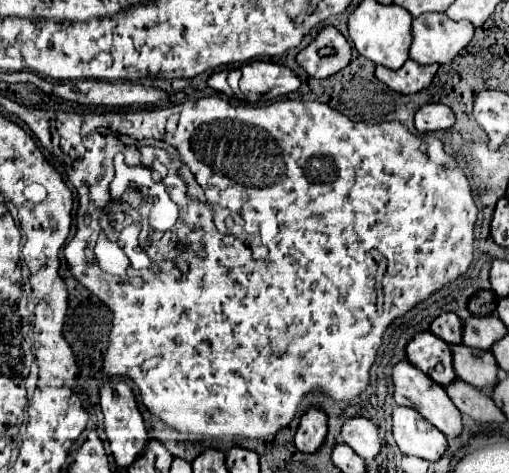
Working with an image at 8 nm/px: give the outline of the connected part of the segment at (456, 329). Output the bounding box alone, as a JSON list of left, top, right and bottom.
[431,314,463,344]

